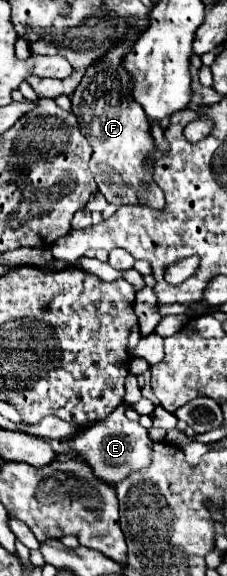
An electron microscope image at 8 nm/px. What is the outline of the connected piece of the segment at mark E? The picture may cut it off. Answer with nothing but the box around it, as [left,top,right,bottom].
[70,406,154,486]

